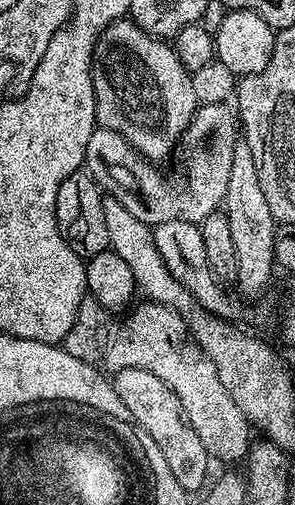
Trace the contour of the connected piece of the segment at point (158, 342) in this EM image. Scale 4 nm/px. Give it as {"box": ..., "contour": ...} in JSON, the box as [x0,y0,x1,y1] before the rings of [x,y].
{"box":[104,303,252,463],"contour":[[[140,303],[125,316],[127,319],[119,327],[117,324],[111,330],[104,360],[105,370],[117,373],[124,369],[146,369],[148,373],[160,377],[160,381],[176,393],[186,419],[192,429],[196,429],[211,460],[218,462],[219,459],[222,463],[245,460],[252,446],[252,428],[246,414],[238,408],[236,401],[232,401],[228,389],[224,389],[220,373],[216,373],[216,365],[212,365],[205,352],[188,337],[186,321],[178,312],[163,303]]]}

